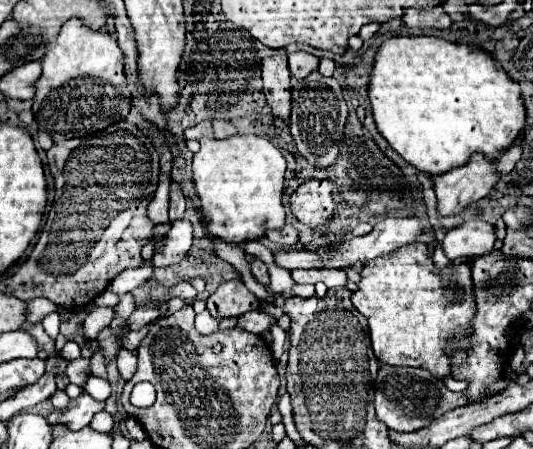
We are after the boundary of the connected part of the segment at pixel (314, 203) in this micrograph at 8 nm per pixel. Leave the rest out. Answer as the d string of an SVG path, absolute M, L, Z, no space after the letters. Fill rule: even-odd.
M329 179L305 181L289 197L289 205L293 215L309 227L317 227L331 221L331 213L335 209L333 195L331 195L331 181Z

